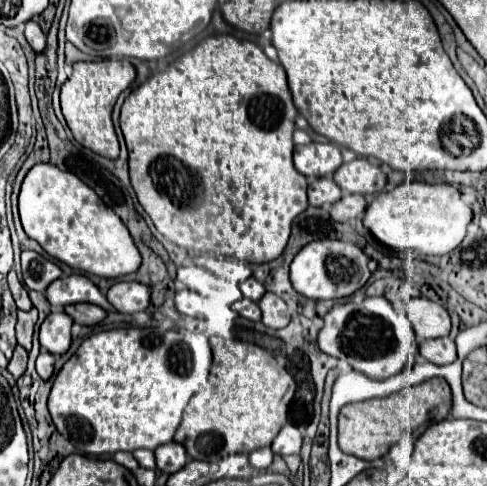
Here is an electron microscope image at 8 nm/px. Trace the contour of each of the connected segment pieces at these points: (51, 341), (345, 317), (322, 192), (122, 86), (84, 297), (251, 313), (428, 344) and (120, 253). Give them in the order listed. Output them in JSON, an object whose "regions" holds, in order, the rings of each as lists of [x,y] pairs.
{"regions":[[[[64,310],[50,312],[40,326],[40,344],[52,354],[64,354],[72,342],[72,324],[74,320],[70,320],[70,316]]],[[[364,298],[362,304],[344,302],[328,310],[324,326],[318,332],[318,346],[328,356],[346,360],[354,370],[374,378],[386,378],[398,374],[408,362],[414,348],[416,334],[404,314],[398,314],[386,298]]],[[[324,176],[324,178],[316,178],[308,184],[308,200],[312,206],[322,206],[322,204],[334,204],[336,200],[340,200],[342,190],[338,188],[338,184],[334,184],[332,178]]],[[[98,60],[98,62],[76,62],[72,76],[62,84],[60,102],[62,114],[72,130],[76,142],[84,148],[104,156],[104,158],[118,158],[118,138],[112,124],[112,108],[120,92],[124,92],[132,80],[136,78],[136,70],[128,60]]],[[[82,274],[62,276],[54,280],[46,290],[46,298],[52,306],[62,306],[62,308],[78,302],[90,302],[90,304],[102,306],[104,310],[112,308],[106,296],[102,296],[102,292],[96,288],[96,284]]],[[[242,298],[240,302],[236,302],[236,304],[234,304],[234,310],[236,310],[240,316],[244,316],[244,318],[248,318],[248,320],[252,320],[252,322],[260,322],[260,318],[262,318],[258,304],[252,302],[252,300],[248,300],[248,298]]],[[[432,338],[420,342],[420,356],[424,356],[428,362],[434,364],[450,364],[456,356],[456,346],[452,338]]],[[[50,162],[34,164],[22,182],[18,208],[24,232],[52,258],[76,270],[118,278],[140,266],[140,252],[118,214],[72,172],[64,172]]]]}

